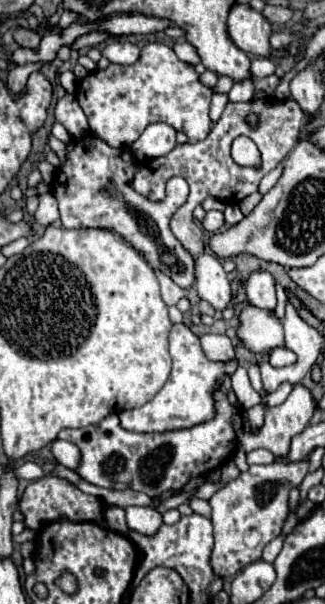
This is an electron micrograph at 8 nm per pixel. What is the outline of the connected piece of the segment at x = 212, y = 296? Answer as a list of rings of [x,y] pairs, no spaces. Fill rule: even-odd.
[[[202,253],[194,259],[194,289],[198,291],[198,297],[208,301],[214,309],[224,311],[224,307],[232,299],[230,281],[226,277],[226,271],[222,269],[222,263],[216,259],[216,255]]]

